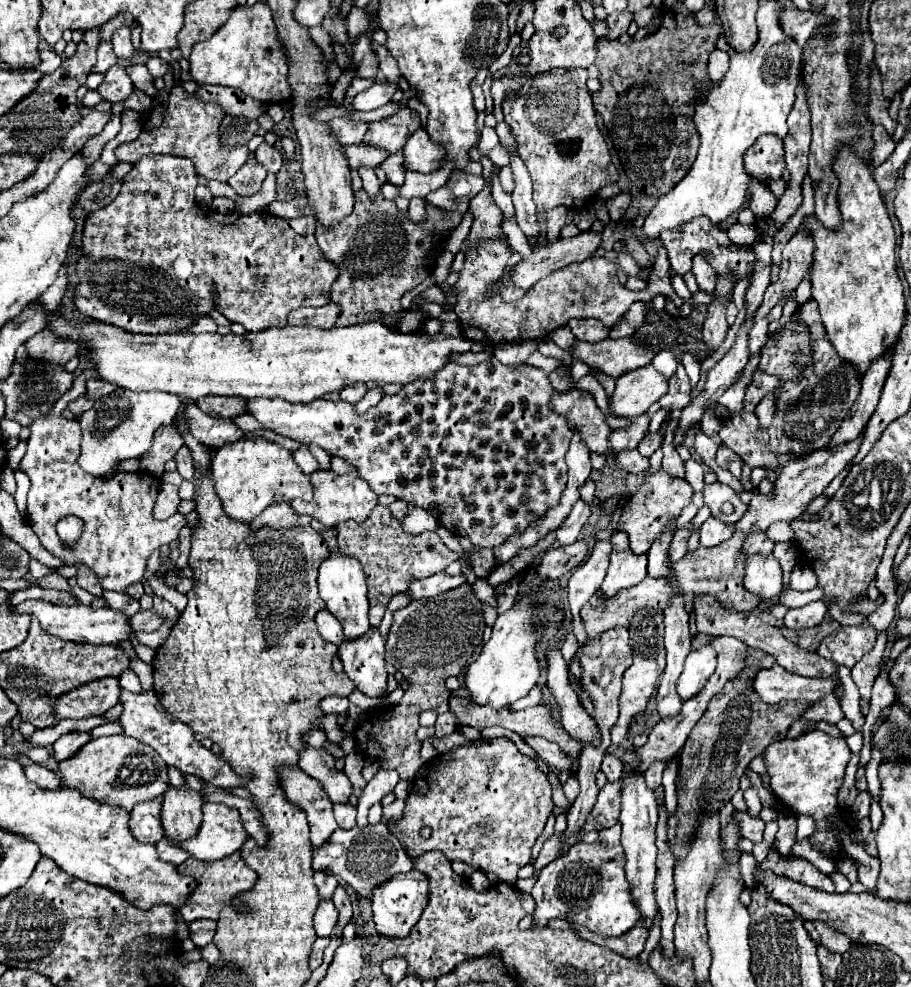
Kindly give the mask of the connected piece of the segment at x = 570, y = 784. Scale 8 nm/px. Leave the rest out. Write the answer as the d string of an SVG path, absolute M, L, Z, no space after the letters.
M570 776L570 778L562 784L562 790L564 790L564 794L566 794L568 802L572 802L572 800L578 796L578 792L580 792L580 786L578 786L576 776Z

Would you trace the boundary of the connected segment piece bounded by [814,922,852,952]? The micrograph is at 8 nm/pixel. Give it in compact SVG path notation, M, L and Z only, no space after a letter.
M814 922L818 934L820 934L820 944L826 946L830 952L846 952L848 946L852 944L852 940L848 940L848 936L828 928L824 922Z

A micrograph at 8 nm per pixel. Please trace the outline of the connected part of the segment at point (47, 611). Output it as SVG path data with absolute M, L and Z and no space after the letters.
M28 600L24 604L18 606L10 606L12 612L16 614L30 614L36 616L42 624L42 628L52 634L58 636L62 640L72 640L72 642L84 642L84 644L116 644L122 640L128 640L130 636L130 624L128 624L128 616L112 610L112 608L102 608L102 610L92 610L90 606L84 604L74 604L74 606L56 606L56 604L48 604L44 600Z

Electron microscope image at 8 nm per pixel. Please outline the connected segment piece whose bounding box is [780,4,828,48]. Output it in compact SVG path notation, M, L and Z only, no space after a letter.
M788 4L784 12L780 14L780 24L788 36L794 36L794 40L800 44L800 48L806 46L808 36L814 32L818 23L828 22L820 14L812 14L810 10L798 10L794 4Z

